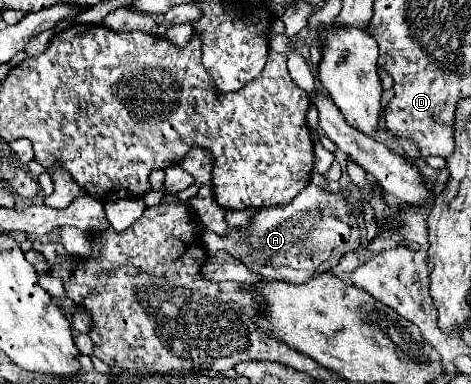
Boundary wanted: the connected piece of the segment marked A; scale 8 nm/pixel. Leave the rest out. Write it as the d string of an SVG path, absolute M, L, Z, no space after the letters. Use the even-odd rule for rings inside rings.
M310 183L294 197L294 201L270 209L258 209L252 225L244 231L232 229L228 237L218 237L214 231L204 233L202 245L206 251L228 251L252 273L258 273L264 279L306 283L312 277L336 267L344 253L356 251L360 245L360 229L342 195L328 193Z

